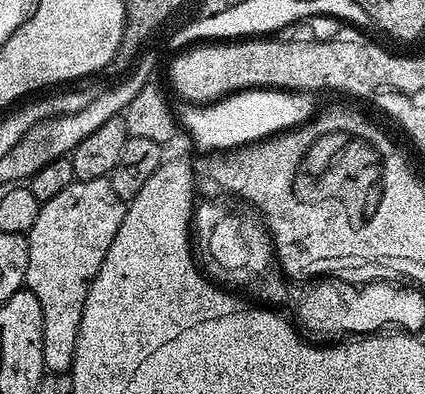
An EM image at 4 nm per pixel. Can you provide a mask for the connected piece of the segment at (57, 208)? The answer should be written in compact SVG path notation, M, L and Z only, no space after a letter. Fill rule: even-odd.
M94 178L93 180L74 179L60 194L49 201L41 203L38 219L26 233L28 237L28 265L24 283L27 291L38 298L38 306L42 306L42 358L48 372L71 373L74 362L74 350L78 346L78 326L82 322L82 306L86 306L86 294L102 266L102 258L106 258L106 250L110 250L110 242L114 242L114 234L118 234L118 226L122 226L126 202L114 194L111 179Z

